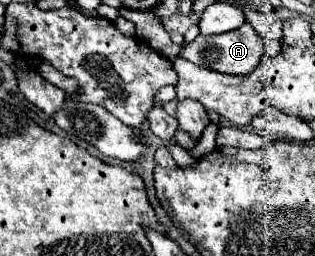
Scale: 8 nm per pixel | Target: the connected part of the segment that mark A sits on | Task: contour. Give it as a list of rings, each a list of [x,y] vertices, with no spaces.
[[[243,23],[239,29],[227,31],[221,35],[201,35],[199,33],[195,41],[185,43],[181,47],[183,59],[197,63],[199,67],[209,67],[213,71],[229,73],[229,75],[247,75],[261,61],[261,55],[263,55],[263,39],[249,23]]]

